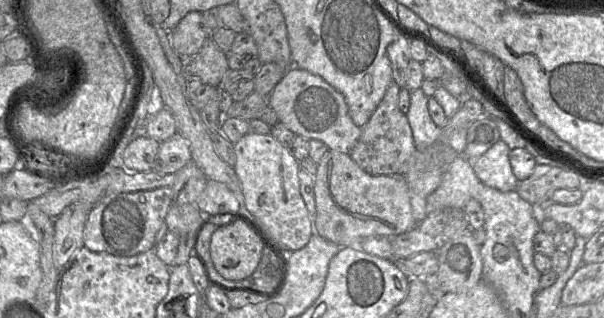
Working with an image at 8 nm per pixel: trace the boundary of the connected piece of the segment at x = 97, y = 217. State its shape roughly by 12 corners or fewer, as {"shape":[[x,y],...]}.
{"shape":[[170,187],[106,195],[83,244],[126,257],[154,250]]}

